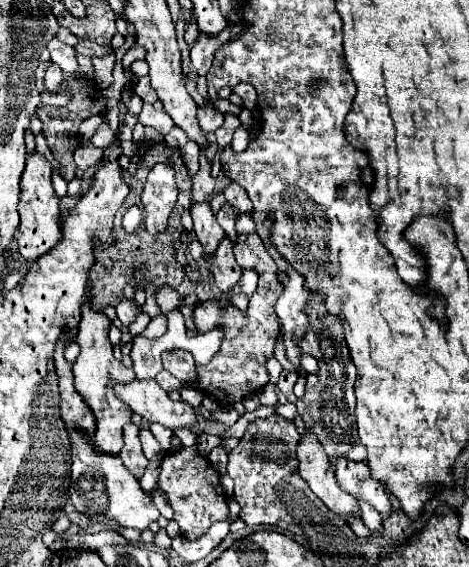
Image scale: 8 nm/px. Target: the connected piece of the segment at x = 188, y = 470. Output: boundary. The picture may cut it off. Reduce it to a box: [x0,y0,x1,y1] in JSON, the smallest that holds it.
[155,445,229,539]

